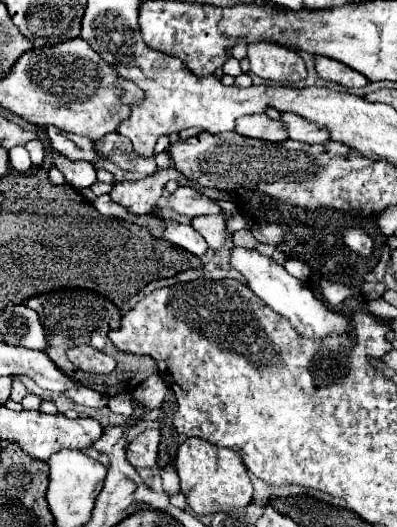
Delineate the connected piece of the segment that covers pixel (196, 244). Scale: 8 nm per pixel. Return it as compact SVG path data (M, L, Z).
M166 221L166 231L164 231L166 239L198 257L204 257L208 251L208 243L204 241L204 237L194 231L190 225L180 225L180 223L170 223Z

